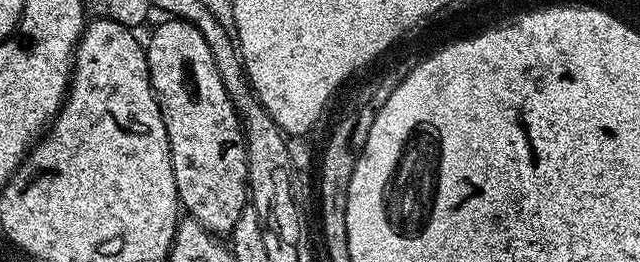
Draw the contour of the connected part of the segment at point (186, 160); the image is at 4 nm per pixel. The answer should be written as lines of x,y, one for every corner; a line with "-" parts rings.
167,18
164,21
164,24
156,26
151,41
148,39
145,47
151,85
155,97
159,99
165,130
169,134
169,150
179,191
179,203
186,215
206,226
208,232
230,234
233,226
237,226
237,218
241,218
241,210
249,204
247,142
243,139
239,115
235,113
229,94
225,94
221,74
201,30
197,30
187,20

